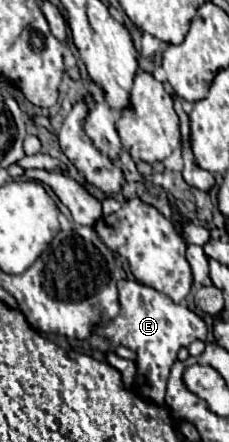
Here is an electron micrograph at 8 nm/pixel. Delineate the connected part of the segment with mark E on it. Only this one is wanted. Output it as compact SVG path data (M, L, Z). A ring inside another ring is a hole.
M120 280L118 294L122 310L114 320L102 324L100 330L106 334L110 344L122 344L136 352L136 378L132 392L152 404L162 406L170 366L178 358L178 350L182 346L190 346L194 340L206 340L206 324L188 306L176 304L168 296L154 292L154 288L138 284L136 280Z

